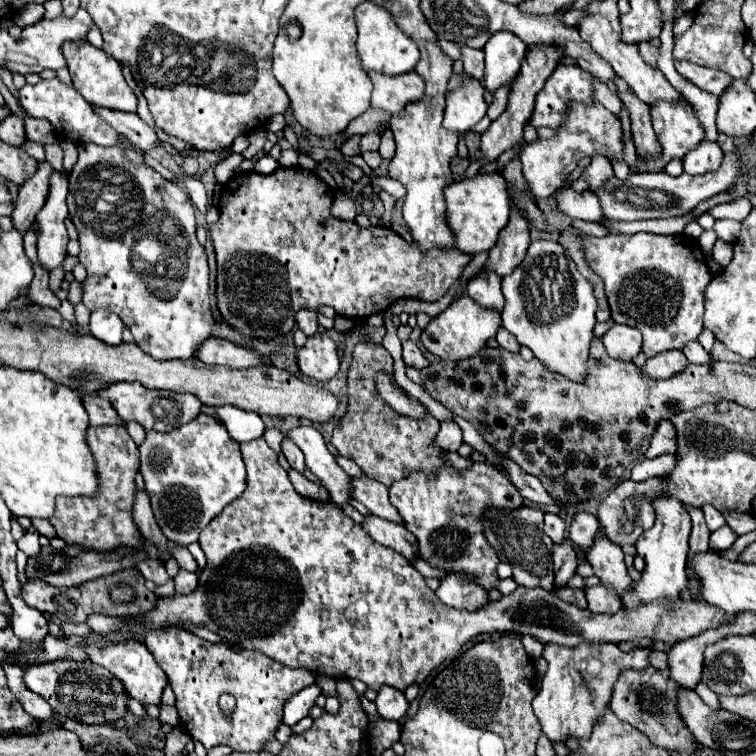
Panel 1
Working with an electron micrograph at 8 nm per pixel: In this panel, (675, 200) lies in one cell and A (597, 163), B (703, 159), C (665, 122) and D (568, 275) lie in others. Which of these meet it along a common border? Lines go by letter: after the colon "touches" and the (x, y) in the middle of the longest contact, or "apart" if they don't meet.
A: touches (603, 183)
B: touches (707, 172)
C: touches (648, 172)
D: apart

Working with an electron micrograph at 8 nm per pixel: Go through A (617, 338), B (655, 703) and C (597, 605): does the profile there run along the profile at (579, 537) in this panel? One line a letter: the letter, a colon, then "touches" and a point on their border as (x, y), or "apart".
A: apart
B: apart
C: apart

